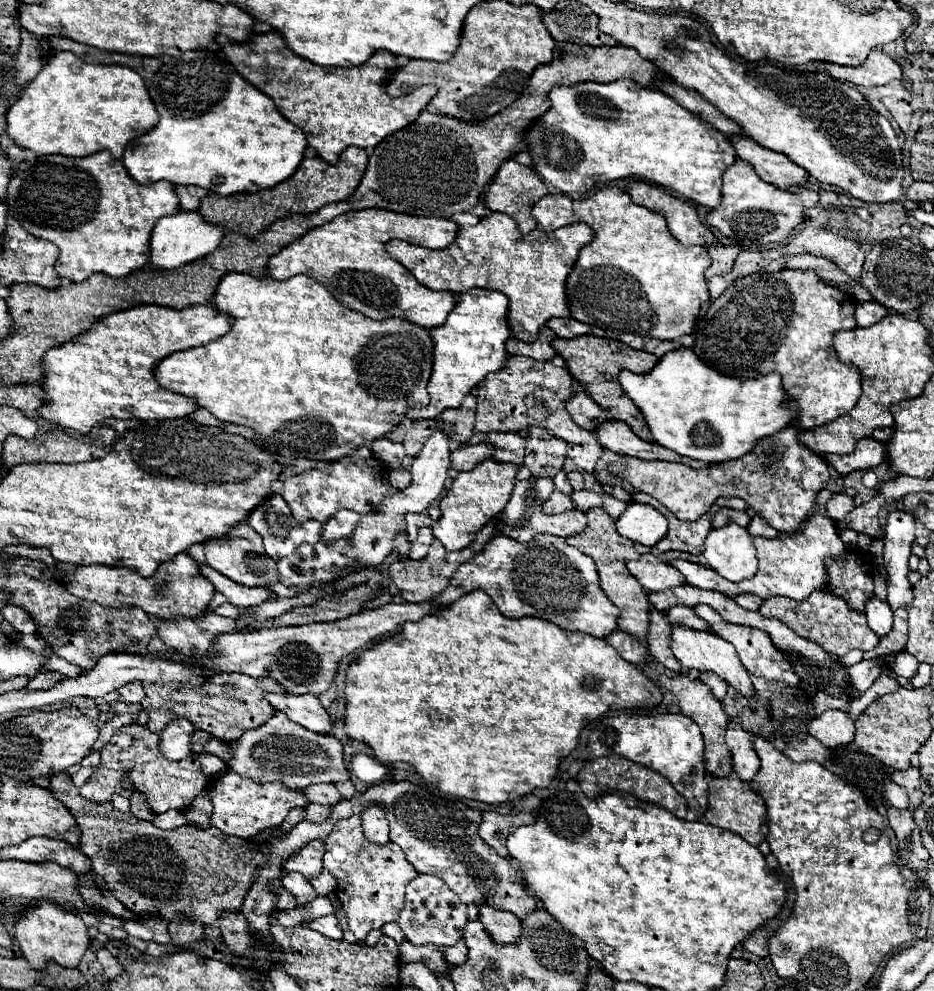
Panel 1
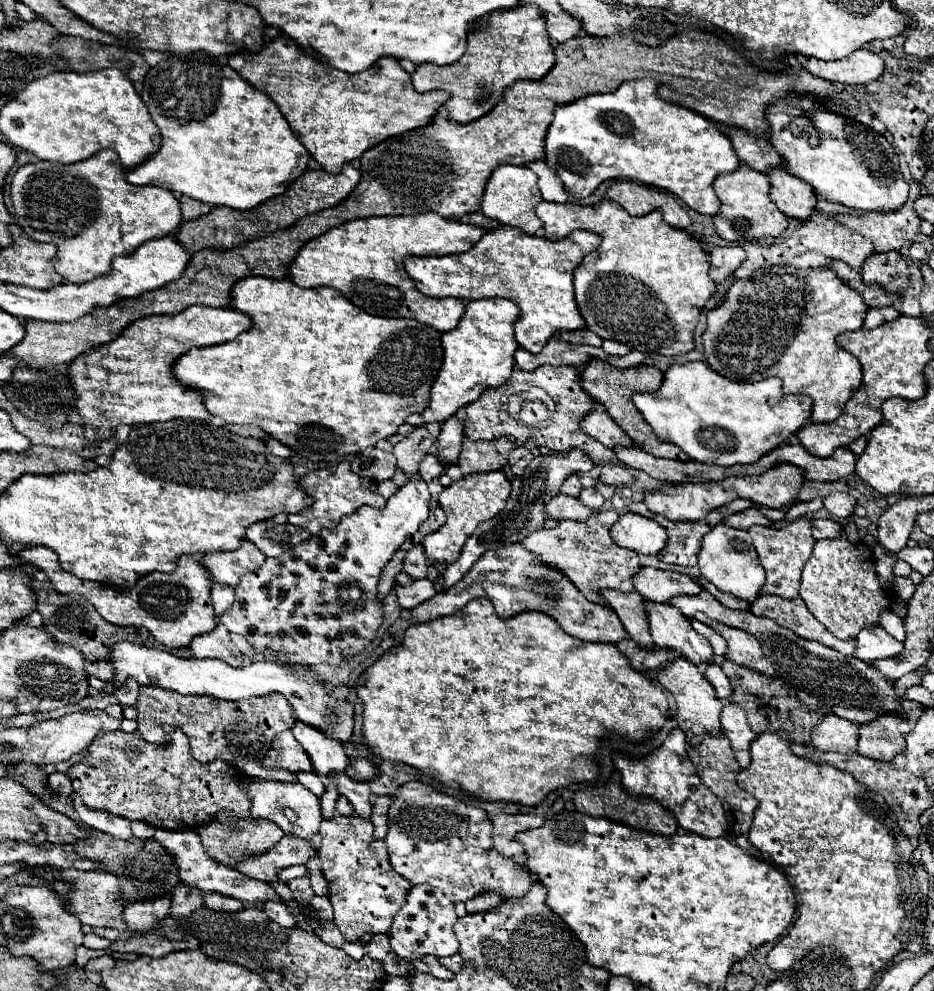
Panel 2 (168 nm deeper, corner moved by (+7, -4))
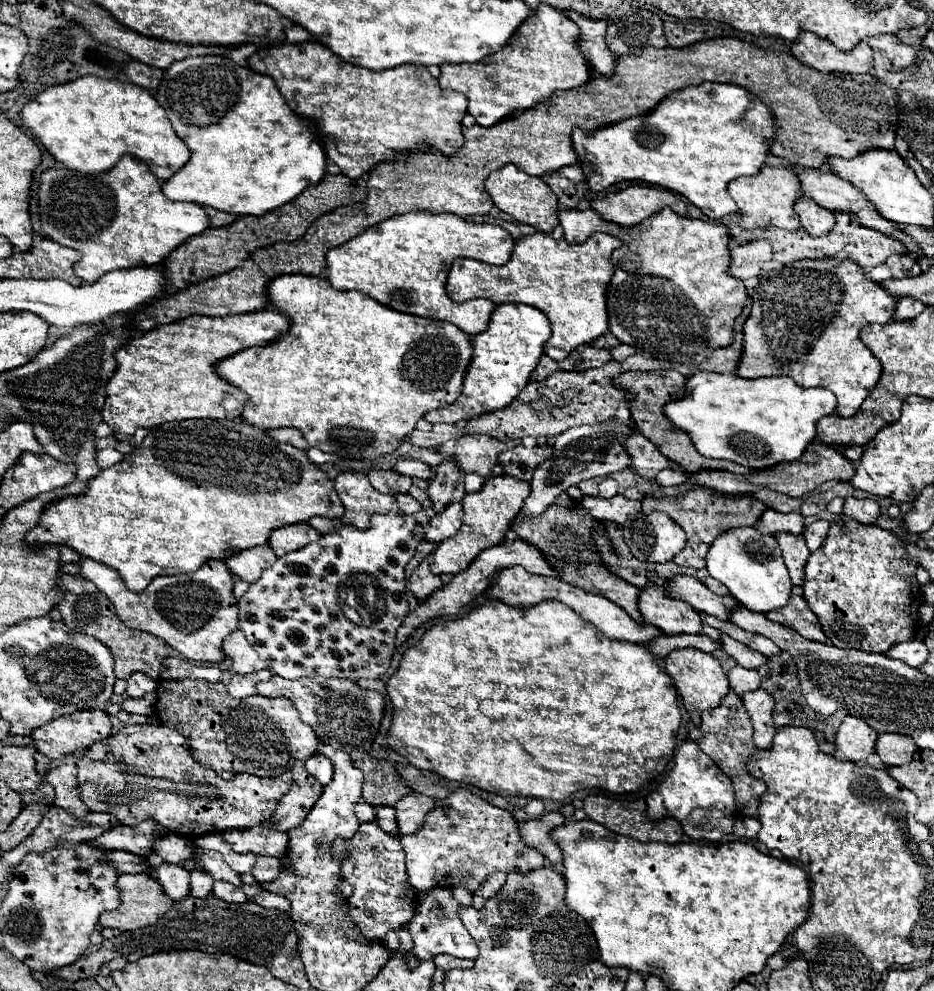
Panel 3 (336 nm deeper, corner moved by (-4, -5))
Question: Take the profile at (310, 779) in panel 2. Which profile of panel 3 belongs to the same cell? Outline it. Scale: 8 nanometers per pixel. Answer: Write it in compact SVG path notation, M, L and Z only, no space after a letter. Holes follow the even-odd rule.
M313 754L311 758L305 760L305 768L313 778L317 778L323 786L327 786L333 778L333 766L327 758L321 758L321 754Z

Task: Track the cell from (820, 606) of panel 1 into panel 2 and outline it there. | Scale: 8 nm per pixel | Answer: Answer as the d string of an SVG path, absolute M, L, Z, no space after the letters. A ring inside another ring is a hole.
M760 595L752 605L750 611L760 617L774 619L778 625L792 629L802 639L818 641L822 645L828 645L844 655L854 655L856 651L856 639L854 641L838 641L804 605L800 597L794 599L782 599L774 595Z

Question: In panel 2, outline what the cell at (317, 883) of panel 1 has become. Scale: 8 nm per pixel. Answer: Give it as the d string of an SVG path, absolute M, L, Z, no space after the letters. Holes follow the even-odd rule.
M292 865L292 867L282 869L282 873L278 873L278 879L280 879L282 883L286 883L286 881L296 879L296 877L302 877L302 875L308 875L306 865Z

